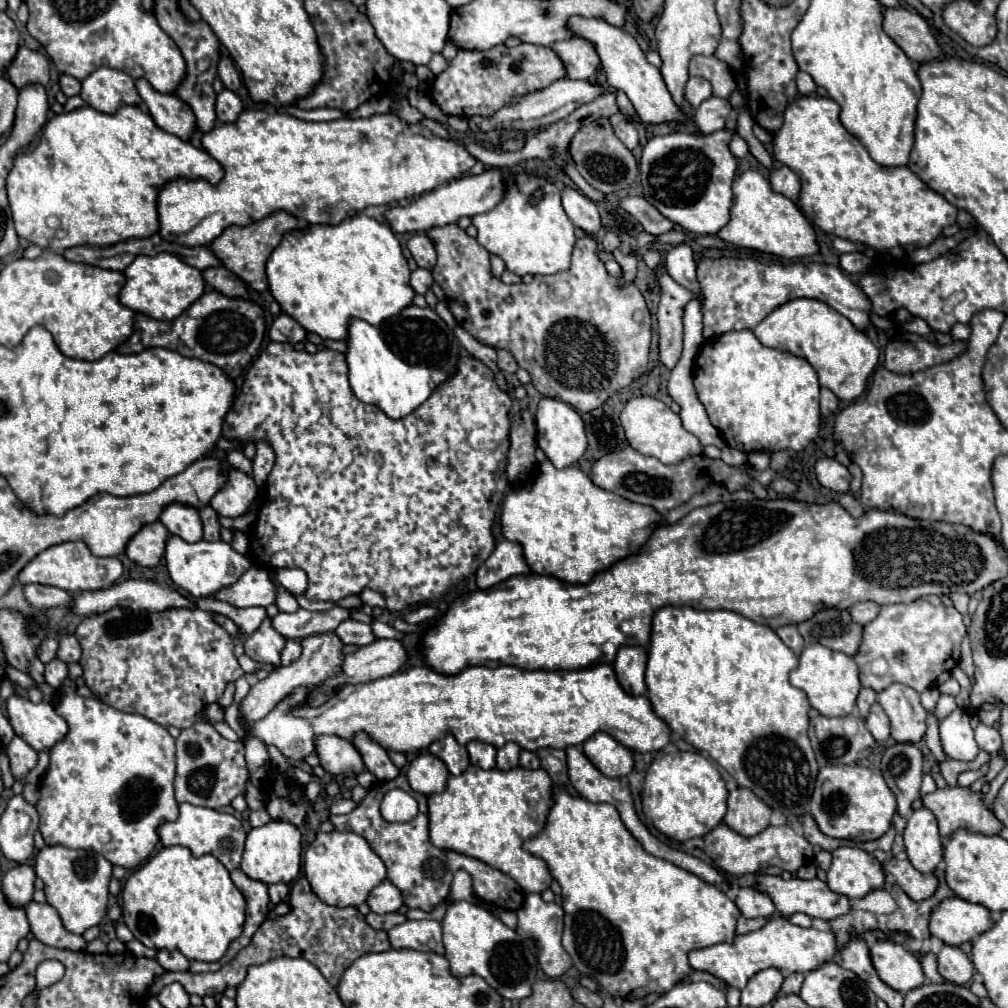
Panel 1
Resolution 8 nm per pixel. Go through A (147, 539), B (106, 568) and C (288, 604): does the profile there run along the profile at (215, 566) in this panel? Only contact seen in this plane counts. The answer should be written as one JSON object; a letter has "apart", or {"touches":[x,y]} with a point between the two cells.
{"A":{"touches":[164,545]},"B":"apart","C":"apart"}

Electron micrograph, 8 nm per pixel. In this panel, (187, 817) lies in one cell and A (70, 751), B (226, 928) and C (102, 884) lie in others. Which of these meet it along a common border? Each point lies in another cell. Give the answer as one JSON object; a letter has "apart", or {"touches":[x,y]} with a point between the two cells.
{"A":{"touches":[166,821]},"B":{"touches":[198,856]},"C":"apart"}

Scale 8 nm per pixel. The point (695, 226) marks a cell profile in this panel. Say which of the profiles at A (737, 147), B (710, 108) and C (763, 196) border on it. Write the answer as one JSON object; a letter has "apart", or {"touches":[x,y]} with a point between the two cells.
{"A":{"touches":[729,147]},"B":{"touches":[712,132]},"C":{"touches":[731,204]}}

